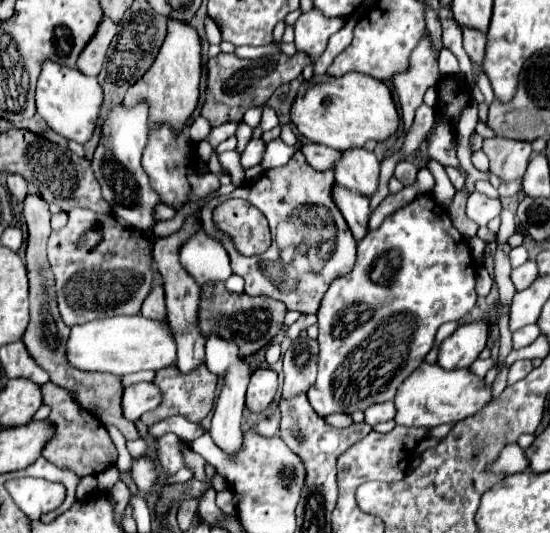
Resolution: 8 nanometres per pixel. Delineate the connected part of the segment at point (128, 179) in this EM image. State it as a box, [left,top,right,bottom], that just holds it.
[91,102,159,230]

